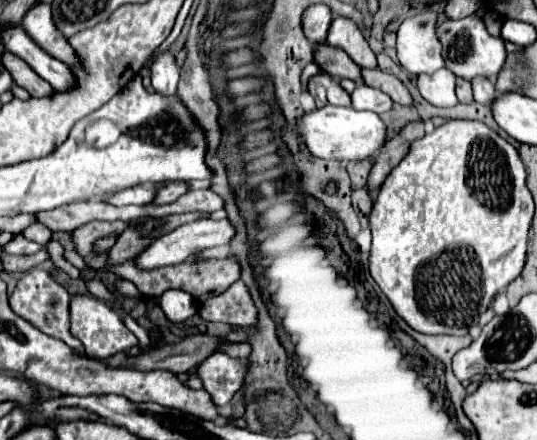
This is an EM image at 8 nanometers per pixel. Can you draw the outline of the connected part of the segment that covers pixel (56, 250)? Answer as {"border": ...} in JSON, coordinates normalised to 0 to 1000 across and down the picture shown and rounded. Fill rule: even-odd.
{"border":[[[88,552],[88,570],[95,575],[95,593],[102,598],[102,607],[110,607],[114,616],[125,616],[132,634],[147,634],[147,611],[140,611],[128,593],[117,589],[117,561],[110,552]]]}

